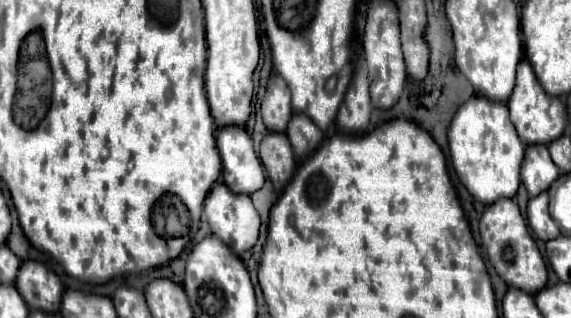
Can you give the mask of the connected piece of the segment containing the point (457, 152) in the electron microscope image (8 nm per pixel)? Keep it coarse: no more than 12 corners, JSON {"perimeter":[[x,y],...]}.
{"perimeter":[[472,96],[448,130],[468,192],[492,204],[520,186],[524,144],[508,106]]}

